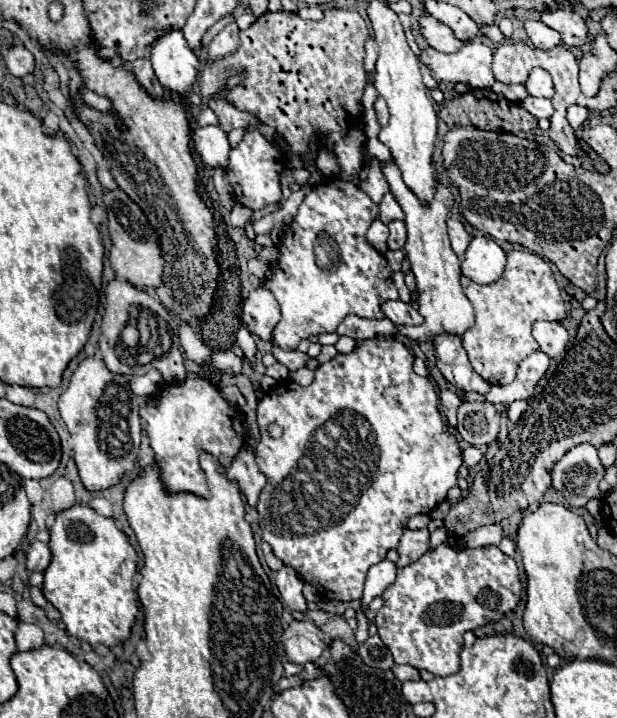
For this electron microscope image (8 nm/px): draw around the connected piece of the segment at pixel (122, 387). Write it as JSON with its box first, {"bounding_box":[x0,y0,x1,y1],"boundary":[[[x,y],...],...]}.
{"bounding_box":[59,358,143,490],"boundary":[[[85,358],[71,376],[69,388],[59,398],[59,412],[65,420],[69,434],[73,438],[73,458],[79,468],[81,482],[87,490],[105,490],[119,482],[119,478],[133,470],[135,458],[139,454],[141,444],[141,422],[139,422],[139,408],[143,398],[135,396],[127,390],[127,382],[121,374],[111,374],[101,358]]]}

